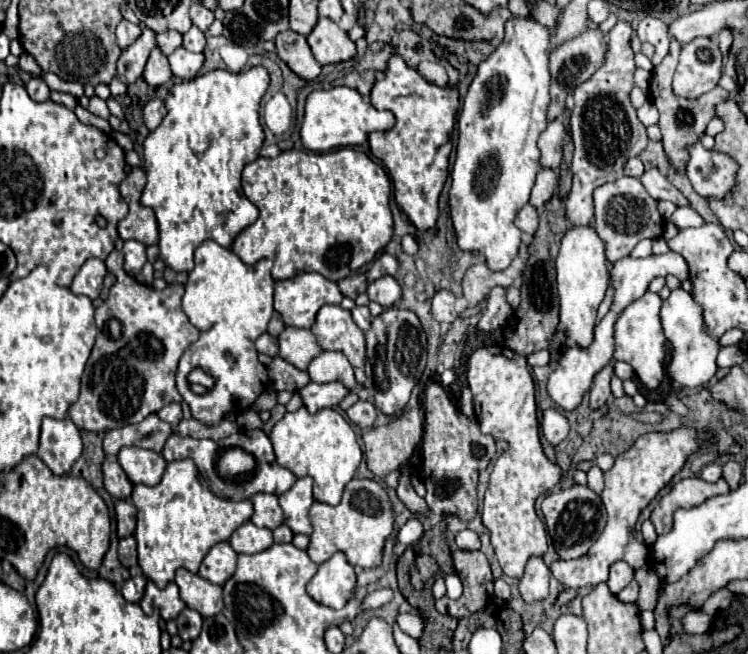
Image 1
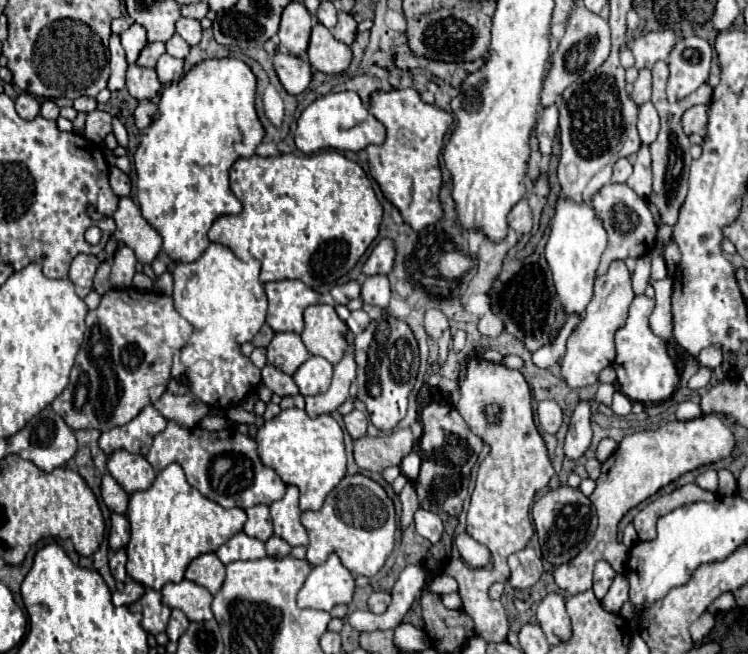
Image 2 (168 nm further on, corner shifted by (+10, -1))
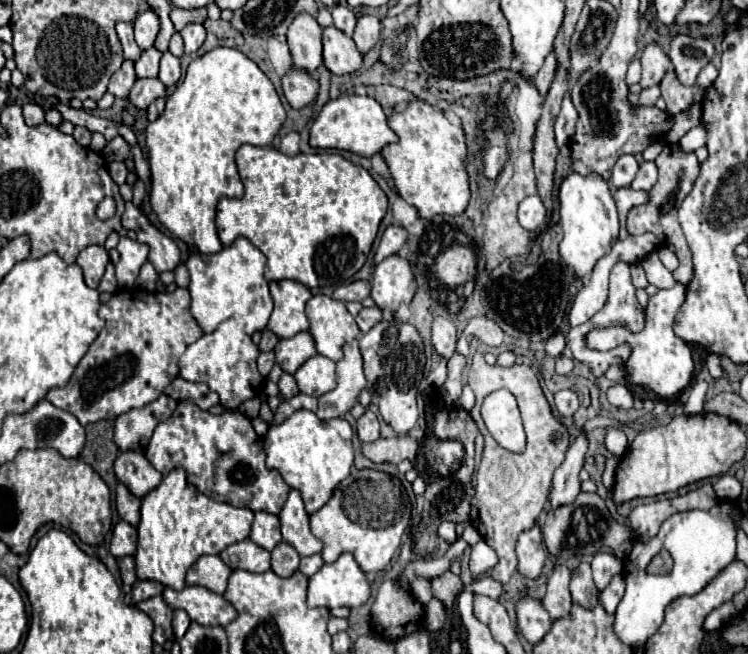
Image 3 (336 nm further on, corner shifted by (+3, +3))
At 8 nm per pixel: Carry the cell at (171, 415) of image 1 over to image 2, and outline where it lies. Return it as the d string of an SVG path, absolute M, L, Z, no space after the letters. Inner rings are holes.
M164 392L156 402L154 408L168 420L178 422L184 428L194 428L206 414L208 414L208 406L204 402L194 400L192 394L172 394L172 392Z

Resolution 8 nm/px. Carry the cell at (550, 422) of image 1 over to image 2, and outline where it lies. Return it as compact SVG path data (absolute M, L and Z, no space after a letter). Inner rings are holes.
M542 400L538 404L538 422L542 426L542 430L556 434L558 428L562 426L562 410L558 406L558 402L554 400Z

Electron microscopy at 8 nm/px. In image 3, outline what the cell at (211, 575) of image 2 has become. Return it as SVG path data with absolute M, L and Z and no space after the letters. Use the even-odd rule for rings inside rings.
M205 554L189 568L187 584L199 584L215 594L223 594L227 588L229 574L231 568L217 554Z

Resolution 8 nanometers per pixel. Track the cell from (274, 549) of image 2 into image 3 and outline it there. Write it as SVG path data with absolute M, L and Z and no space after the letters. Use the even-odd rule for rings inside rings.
M279 542L271 550L271 570L275 570L275 574L279 574L279 576L293 574L299 566L299 560L301 560L299 552L287 542Z

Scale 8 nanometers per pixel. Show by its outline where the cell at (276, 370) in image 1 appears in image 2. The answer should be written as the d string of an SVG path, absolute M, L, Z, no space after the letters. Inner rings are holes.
M274 366L262 368L262 382L278 396L296 396L298 394L298 386L294 384L292 376L276 370Z

